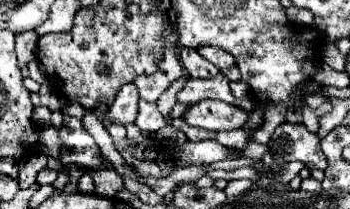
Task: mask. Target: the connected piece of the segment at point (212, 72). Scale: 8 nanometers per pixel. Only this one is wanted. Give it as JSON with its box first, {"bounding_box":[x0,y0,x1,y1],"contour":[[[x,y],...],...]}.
{"bounding_box":[179,49,219,79],"contour":[[[181,49],[179,51],[179,57],[181,57],[181,63],[183,63],[185,71],[191,77],[209,79],[209,77],[215,77],[219,73],[219,69],[213,63],[209,63],[205,57],[201,57],[197,53],[197,49]]]}

